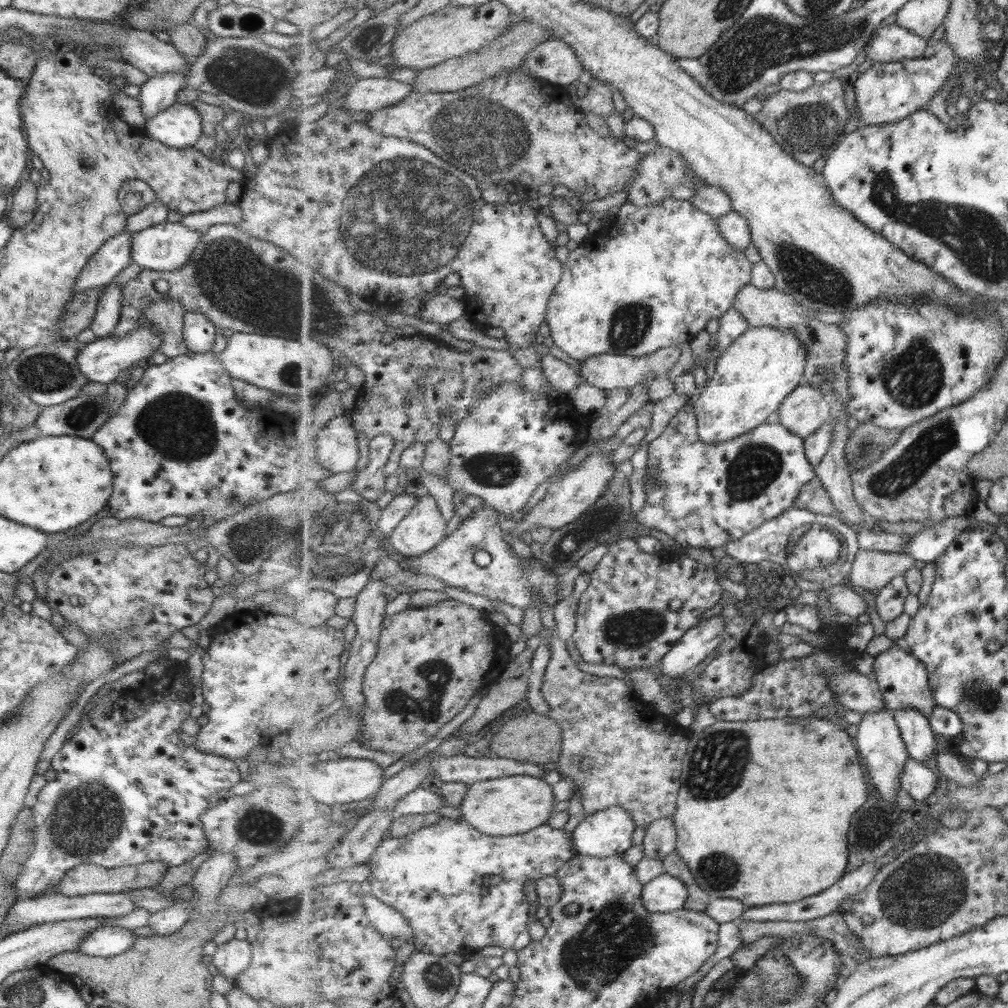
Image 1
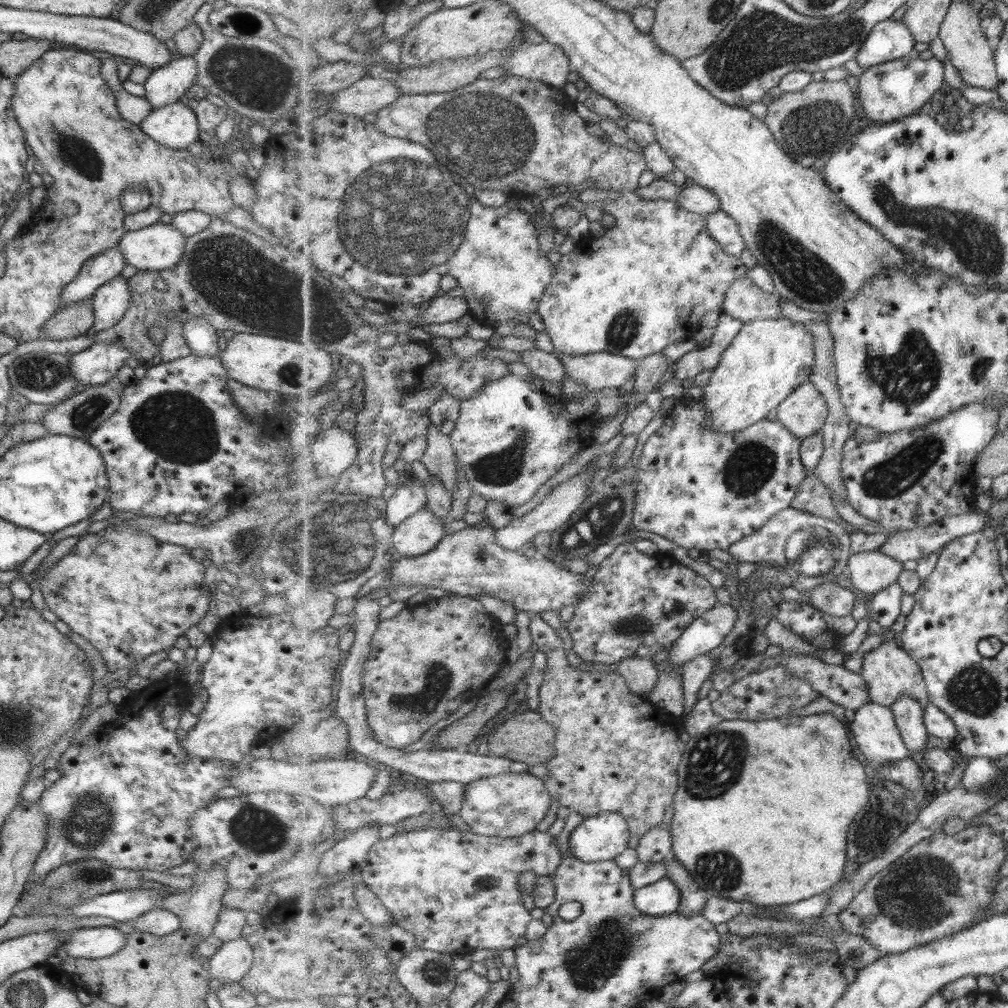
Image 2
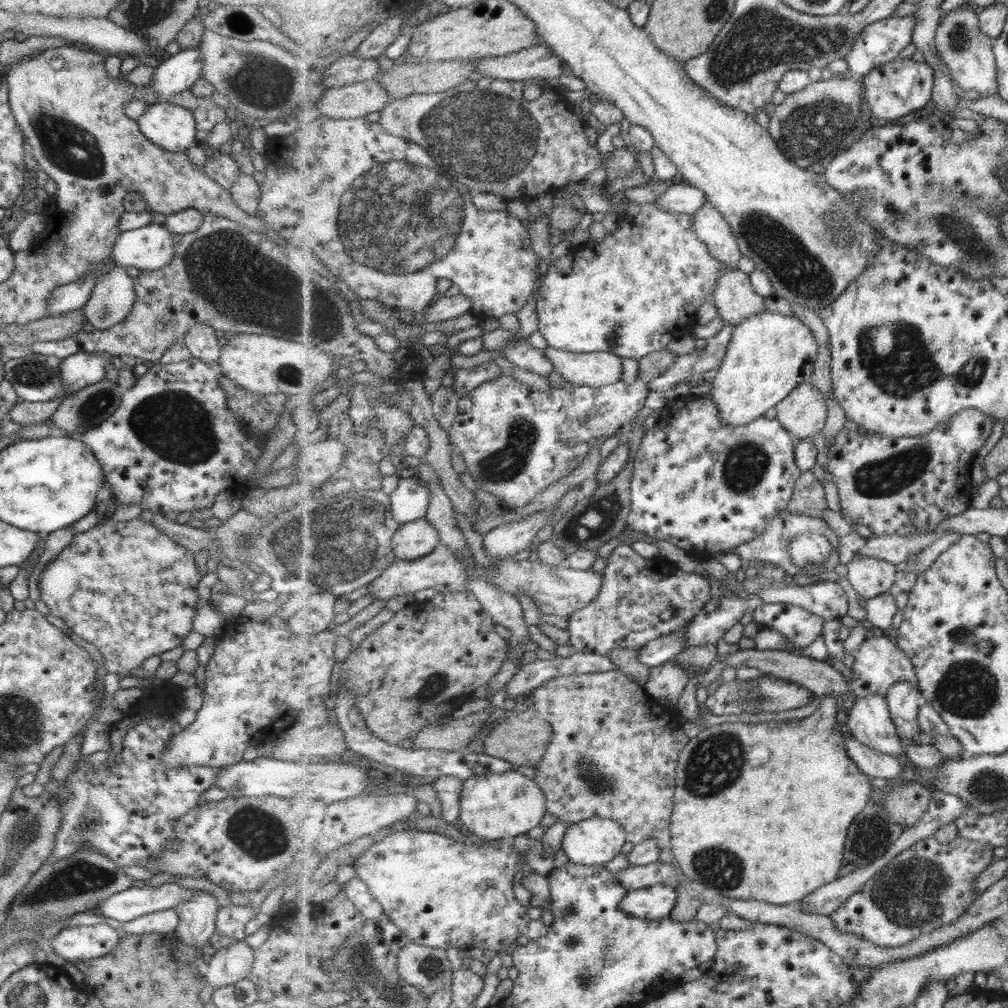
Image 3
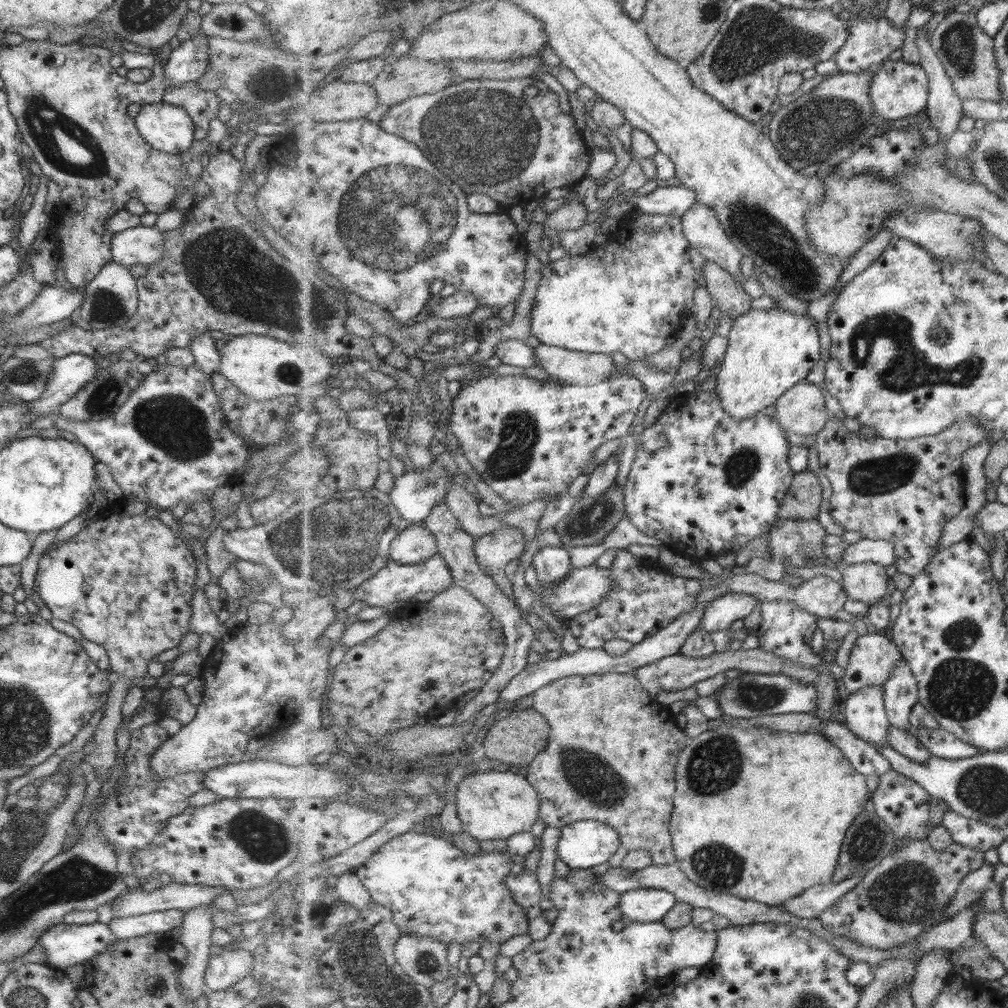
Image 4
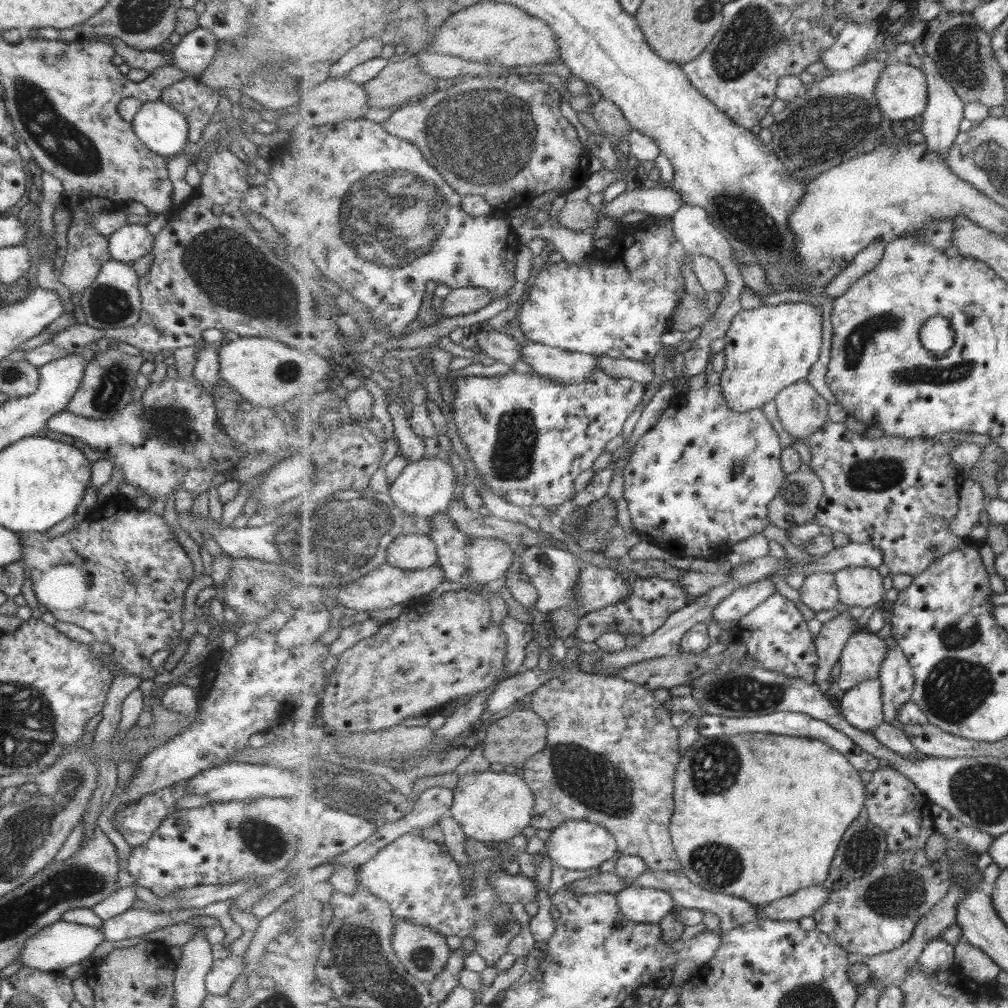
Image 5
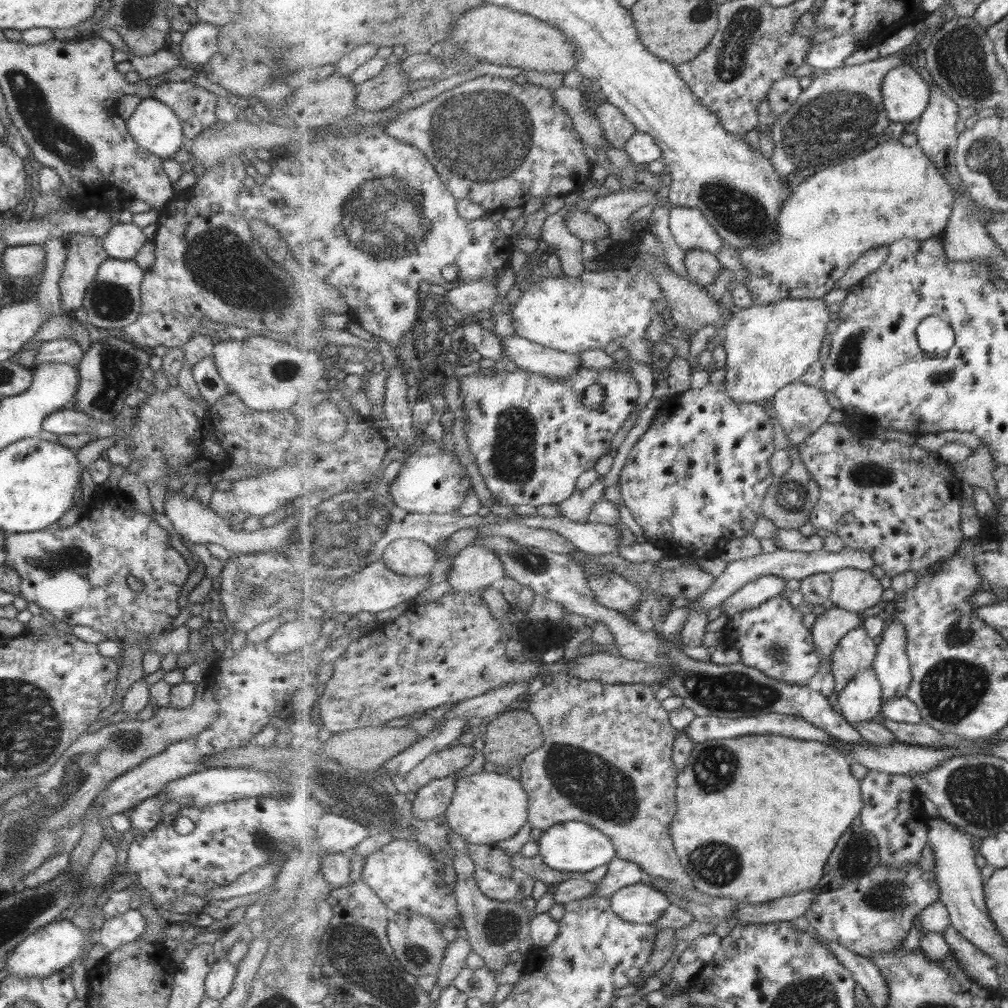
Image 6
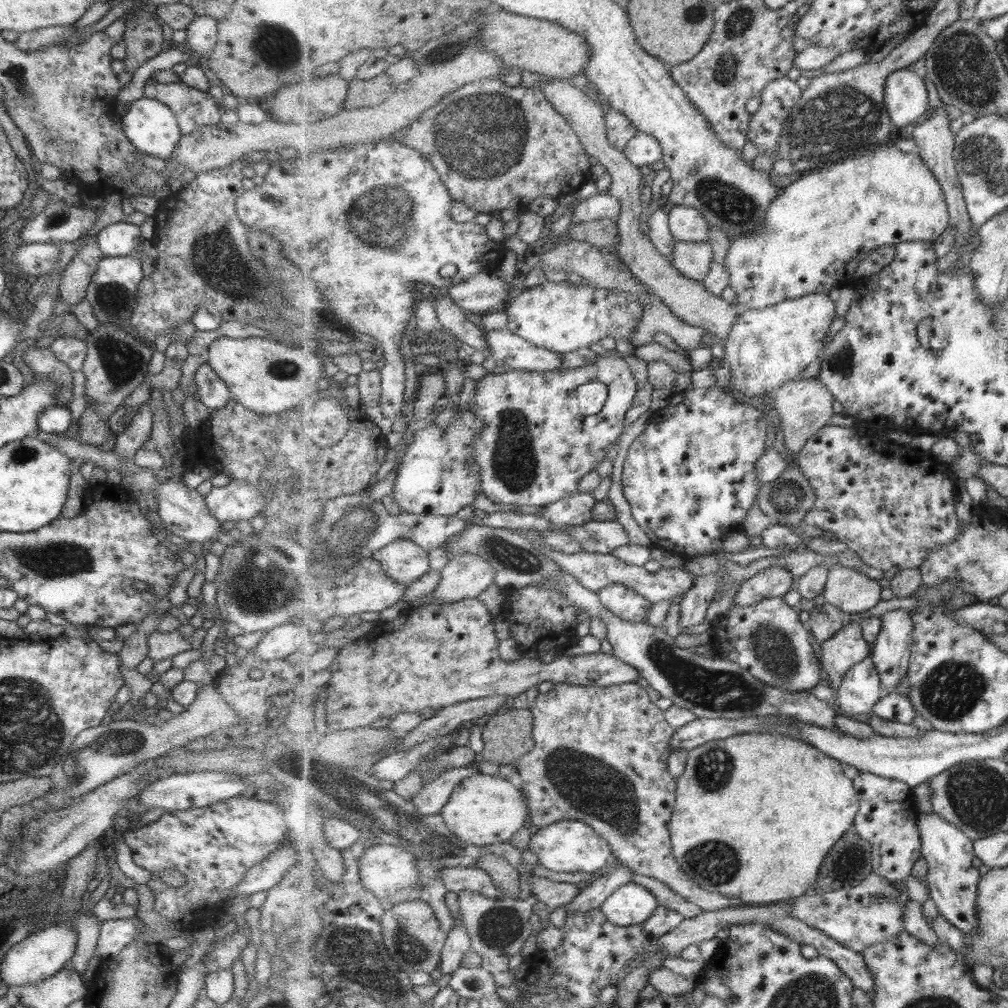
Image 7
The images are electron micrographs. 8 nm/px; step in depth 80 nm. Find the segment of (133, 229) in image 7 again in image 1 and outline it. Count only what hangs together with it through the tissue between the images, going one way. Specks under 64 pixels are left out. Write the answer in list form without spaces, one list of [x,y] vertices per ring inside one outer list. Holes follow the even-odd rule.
[[[167,221],[144,228],[130,234],[129,256],[131,263],[141,269],[152,271],[172,271],[179,268],[190,257],[195,243],[199,240],[199,231],[194,231],[179,222]]]

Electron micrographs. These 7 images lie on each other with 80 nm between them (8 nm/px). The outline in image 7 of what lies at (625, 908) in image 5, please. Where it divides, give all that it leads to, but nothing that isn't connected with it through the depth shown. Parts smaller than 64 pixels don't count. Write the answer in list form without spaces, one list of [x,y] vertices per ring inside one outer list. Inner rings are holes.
[[[627,884],[607,898],[601,908],[611,923],[623,926],[645,924],[659,910],[659,898],[639,884]]]

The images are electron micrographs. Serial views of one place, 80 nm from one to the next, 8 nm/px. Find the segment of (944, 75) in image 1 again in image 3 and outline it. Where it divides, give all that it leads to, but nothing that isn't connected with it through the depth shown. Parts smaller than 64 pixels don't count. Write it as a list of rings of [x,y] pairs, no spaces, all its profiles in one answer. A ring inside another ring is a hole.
[[[897,58],[883,66],[874,68],[864,77],[864,91],[868,106],[875,118],[897,120],[927,106],[932,100],[935,84],[934,68],[925,62],[913,62],[906,58]]]

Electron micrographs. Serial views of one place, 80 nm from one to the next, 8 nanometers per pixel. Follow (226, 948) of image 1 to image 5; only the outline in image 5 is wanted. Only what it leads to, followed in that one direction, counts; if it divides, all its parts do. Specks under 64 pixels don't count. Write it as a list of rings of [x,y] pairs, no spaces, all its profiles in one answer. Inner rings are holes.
[[[243,954],[241,956],[229,955],[223,960],[213,960],[204,978],[206,991],[211,995],[225,995],[235,977],[242,973],[243,964],[245,964]]]

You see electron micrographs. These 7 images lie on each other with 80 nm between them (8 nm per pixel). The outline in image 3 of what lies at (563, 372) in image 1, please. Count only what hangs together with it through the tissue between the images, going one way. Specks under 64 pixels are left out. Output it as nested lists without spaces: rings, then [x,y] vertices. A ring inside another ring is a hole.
[[[528,341],[509,345],[503,350],[504,357],[515,363],[516,366],[537,373],[539,376],[547,376],[553,372],[554,364],[547,358],[547,354],[534,348]]]

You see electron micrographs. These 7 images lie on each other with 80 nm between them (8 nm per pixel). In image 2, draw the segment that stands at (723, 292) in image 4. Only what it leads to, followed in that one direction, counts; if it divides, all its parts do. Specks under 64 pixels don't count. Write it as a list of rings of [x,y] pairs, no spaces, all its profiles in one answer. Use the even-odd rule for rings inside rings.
[[[747,274],[736,278],[730,289],[725,293],[721,312],[724,311],[745,323],[757,319],[787,319],[781,313],[781,306],[779,306],[780,298],[785,299],[778,293],[765,292]]]

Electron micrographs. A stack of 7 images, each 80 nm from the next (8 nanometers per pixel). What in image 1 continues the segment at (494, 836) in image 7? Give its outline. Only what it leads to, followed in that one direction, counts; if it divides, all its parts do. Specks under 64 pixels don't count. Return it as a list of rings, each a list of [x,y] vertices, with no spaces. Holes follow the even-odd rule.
[[[527,775],[482,780],[468,785],[463,799],[461,817],[471,826],[493,836],[523,834],[541,826],[551,818],[555,808],[553,788],[544,779]]]

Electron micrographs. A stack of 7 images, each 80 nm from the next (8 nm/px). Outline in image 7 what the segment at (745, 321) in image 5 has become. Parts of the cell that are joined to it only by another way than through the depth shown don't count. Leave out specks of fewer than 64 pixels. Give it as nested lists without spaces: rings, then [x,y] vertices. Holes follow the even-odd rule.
[[[814,292],[767,308],[741,309],[723,344],[731,377],[729,387],[748,396],[766,397],[799,376],[827,348],[836,306],[828,294]]]

